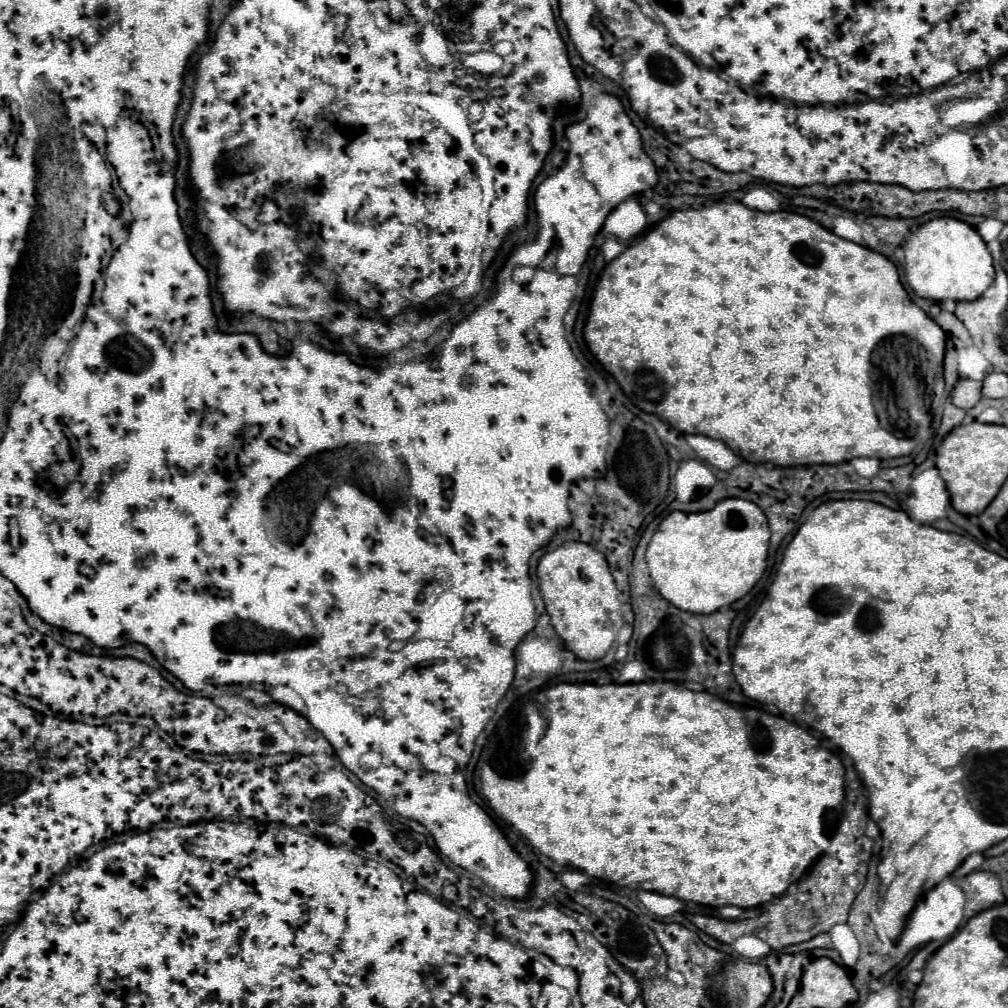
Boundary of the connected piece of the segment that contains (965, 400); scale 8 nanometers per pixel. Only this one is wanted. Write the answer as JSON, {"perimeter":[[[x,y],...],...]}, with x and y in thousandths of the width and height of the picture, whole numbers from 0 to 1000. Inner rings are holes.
{"perimeter":[[[961,375],[951,377],[945,387],[945,401],[951,405],[957,405],[957,407],[965,405],[975,393],[973,385],[975,385],[975,381],[969,377],[961,377]]]}

